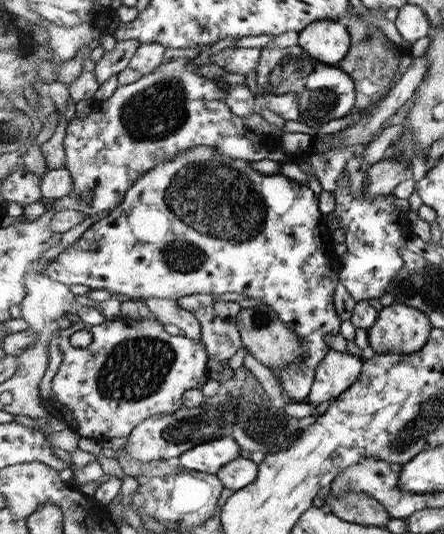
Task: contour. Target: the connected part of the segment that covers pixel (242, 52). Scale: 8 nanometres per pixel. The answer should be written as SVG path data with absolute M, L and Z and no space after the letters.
M255 47L224 48L220 52L208 55L214 63L225 68L228 73L247 75L256 69L261 49Z

